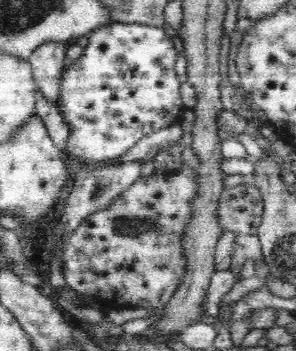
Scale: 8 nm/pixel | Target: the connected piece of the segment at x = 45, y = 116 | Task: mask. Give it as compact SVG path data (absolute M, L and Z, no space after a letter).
M38 90L35 94L35 114L40 117L40 120L43 120L51 140L55 142L55 146L64 155L64 148L68 145L68 136L70 136L68 125L63 121L60 110L54 104L54 101L48 100Z

